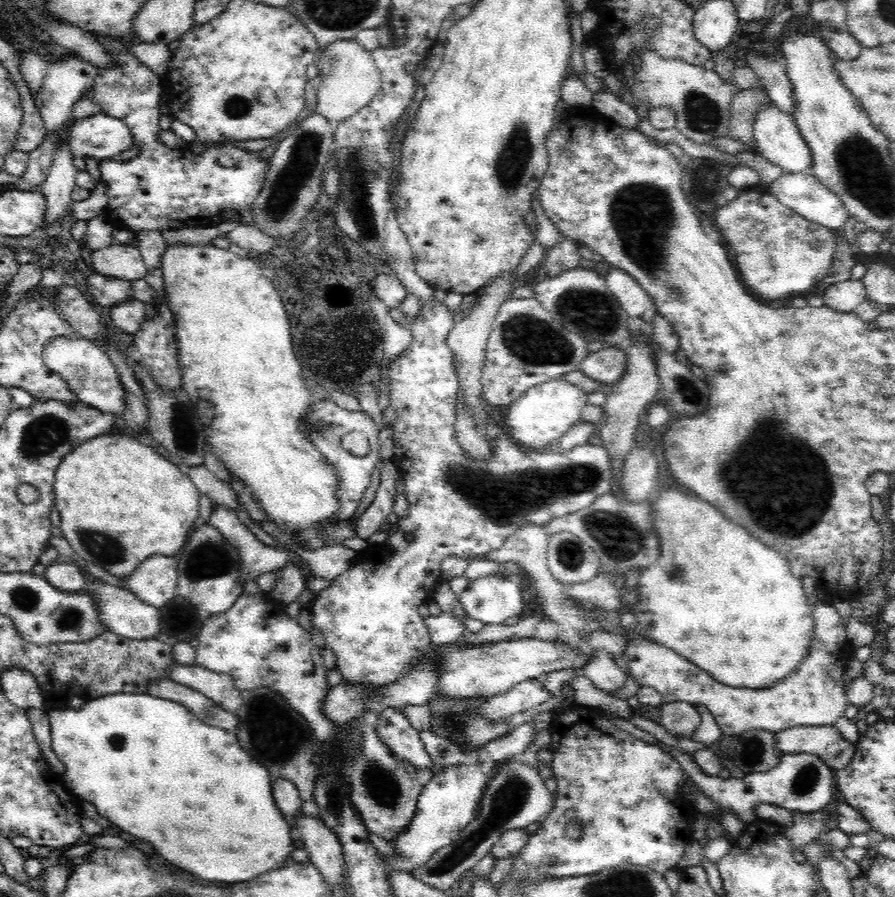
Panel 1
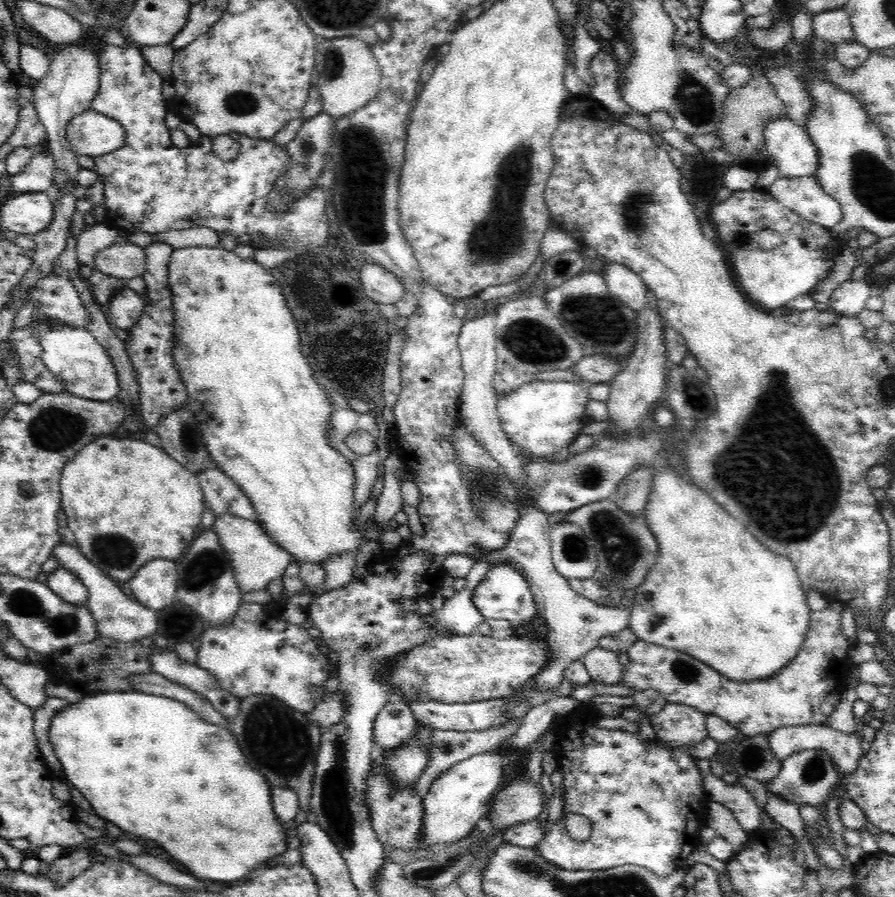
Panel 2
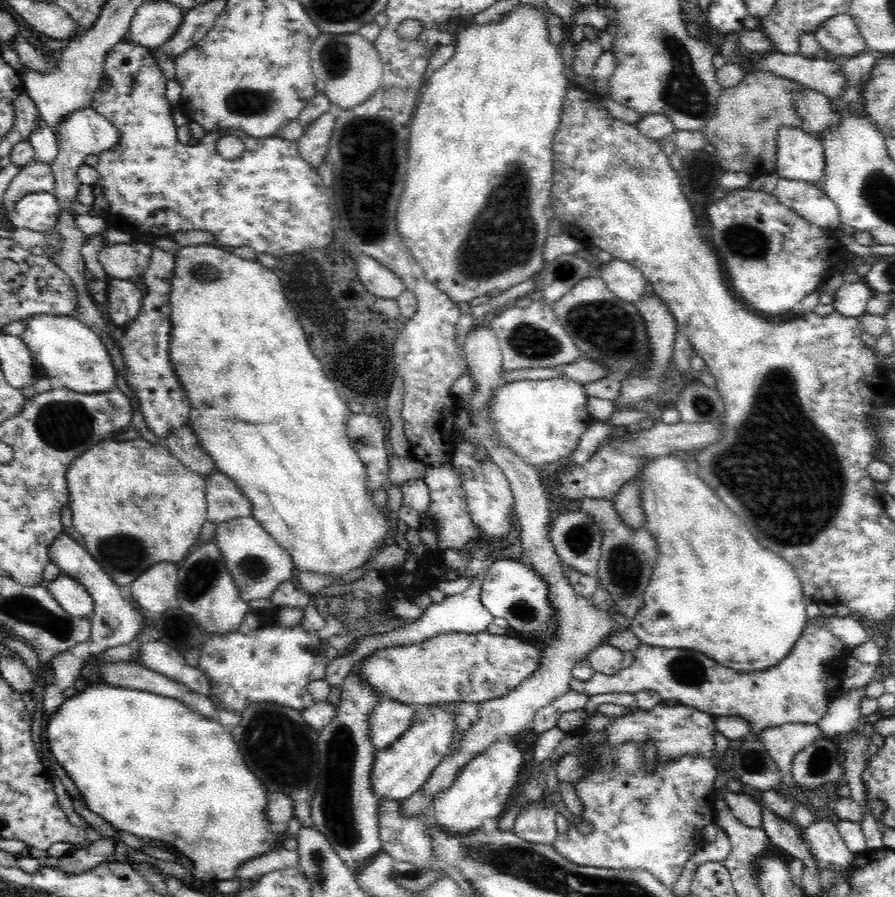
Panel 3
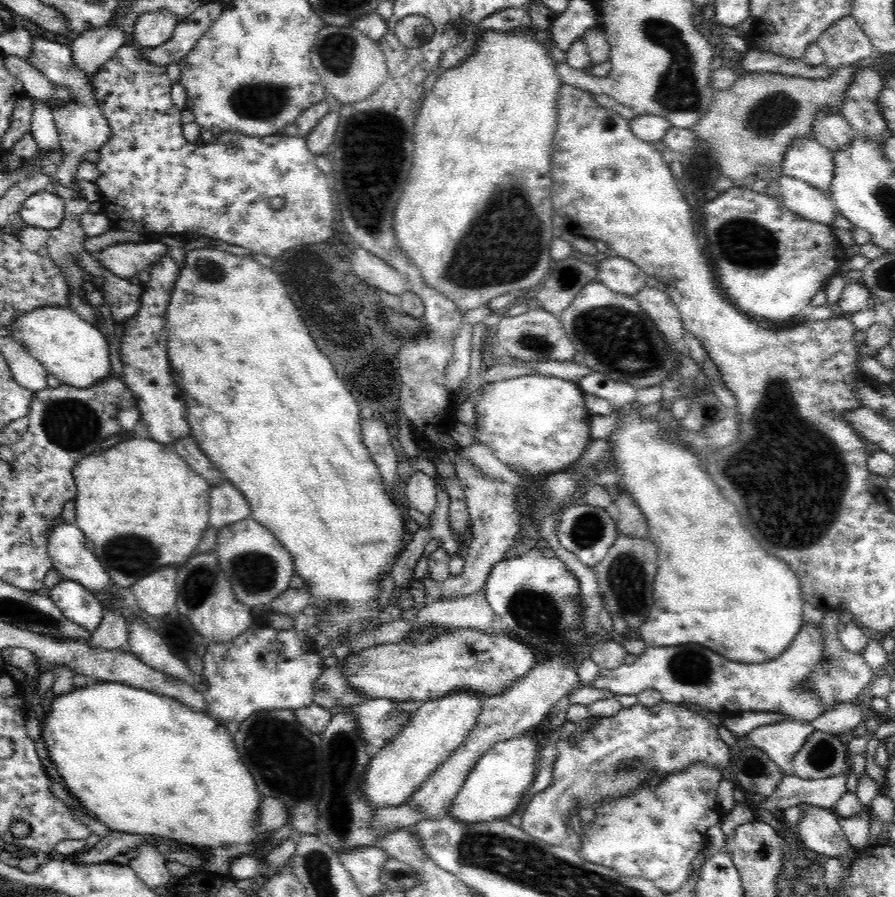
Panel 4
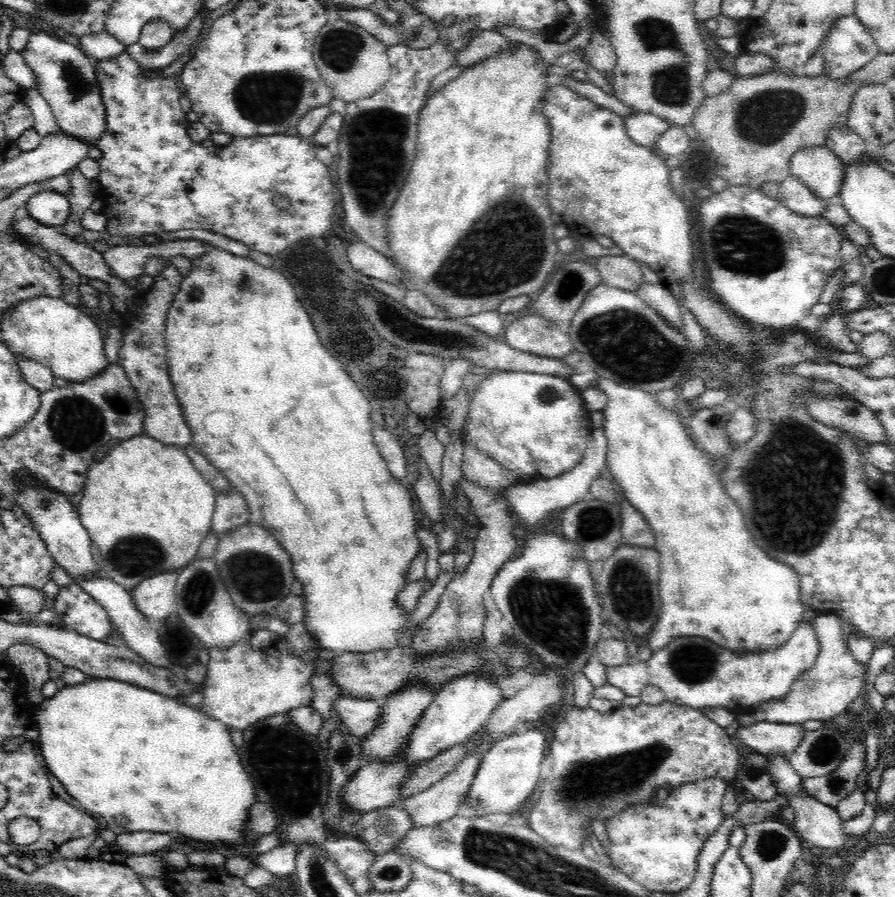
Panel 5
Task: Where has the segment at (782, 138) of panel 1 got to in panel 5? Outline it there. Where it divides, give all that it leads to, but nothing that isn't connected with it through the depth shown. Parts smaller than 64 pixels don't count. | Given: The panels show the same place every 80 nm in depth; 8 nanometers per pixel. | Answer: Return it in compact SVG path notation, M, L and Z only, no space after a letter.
M830 147L802 148L792 158L790 173L803 182L816 196L828 202L842 190L846 165Z

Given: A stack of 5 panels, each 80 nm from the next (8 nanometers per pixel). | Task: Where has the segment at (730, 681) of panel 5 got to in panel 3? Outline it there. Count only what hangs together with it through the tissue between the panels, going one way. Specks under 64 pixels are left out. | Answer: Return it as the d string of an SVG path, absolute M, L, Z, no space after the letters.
M818 622L806 624L802 636L794 644L792 651L782 658L778 664L755 671L736 671L710 659L702 651L694 649L676 649L650 647L640 643L633 651L634 660L627 668L621 668L616 674L595 672L586 682L572 678L570 690L582 691L590 696L594 694L612 694L612 692L629 692L635 694L640 691L656 691L663 700L676 700L678 704L696 708L701 712L714 716L742 716L750 723L749 736L755 738L760 731L782 724L818 724L828 712L834 695L830 694L827 686L827 676L832 675L840 660L849 654L849 649L840 643L831 630L819 625Z

